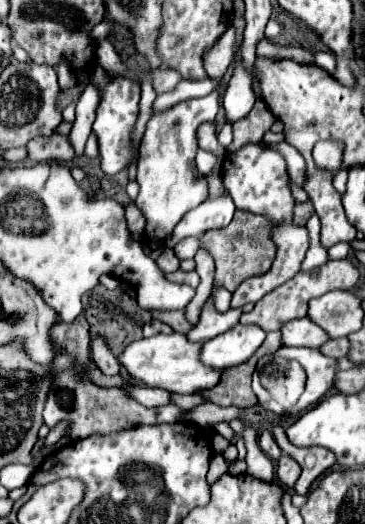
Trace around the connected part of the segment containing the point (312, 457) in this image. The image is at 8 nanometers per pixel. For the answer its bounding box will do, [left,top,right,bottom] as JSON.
[272,426,336,494]

